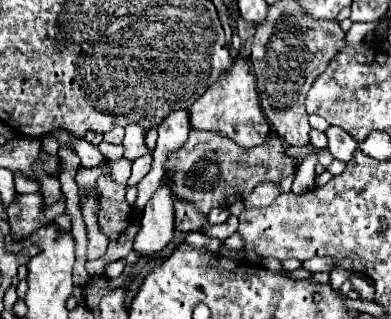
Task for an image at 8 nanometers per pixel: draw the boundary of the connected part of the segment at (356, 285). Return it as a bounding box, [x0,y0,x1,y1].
[349,274,375,300]

